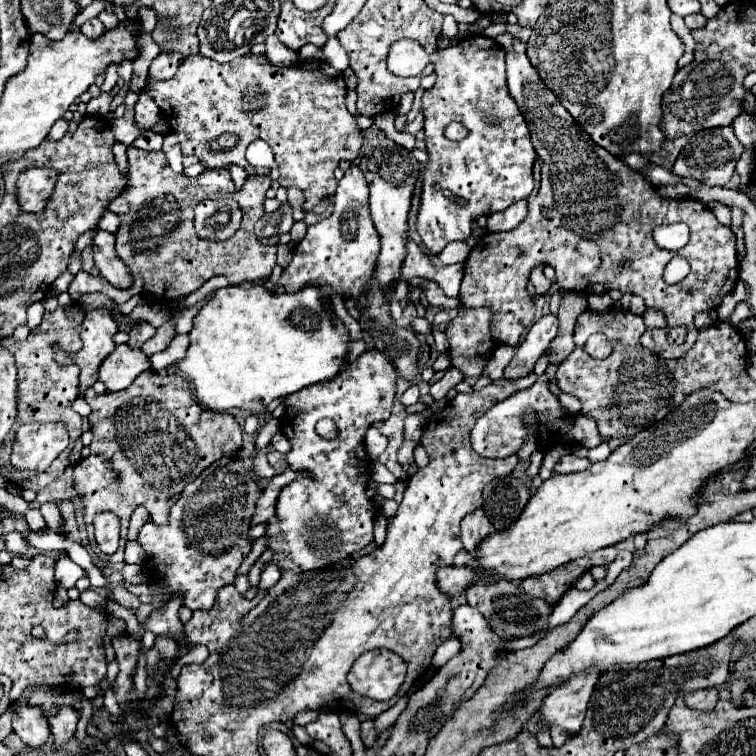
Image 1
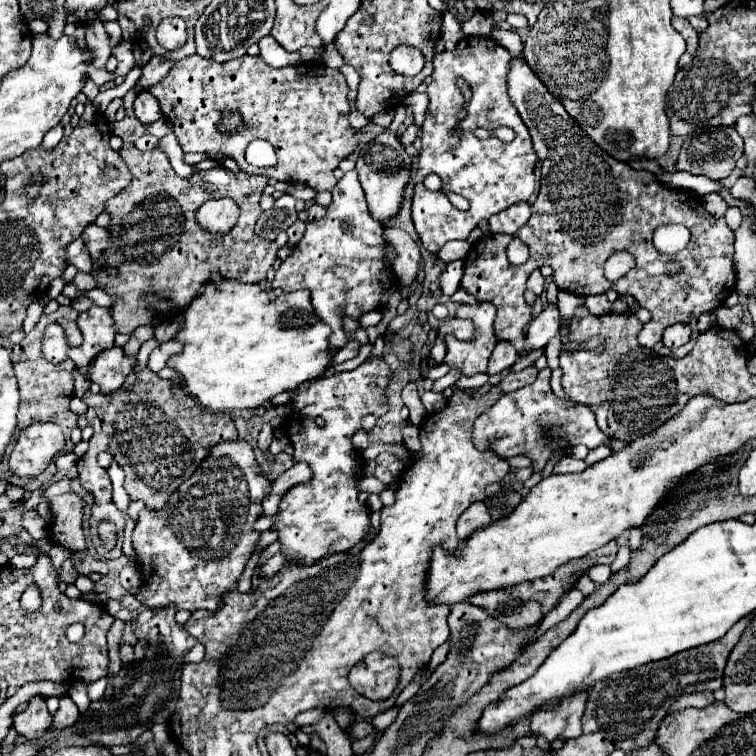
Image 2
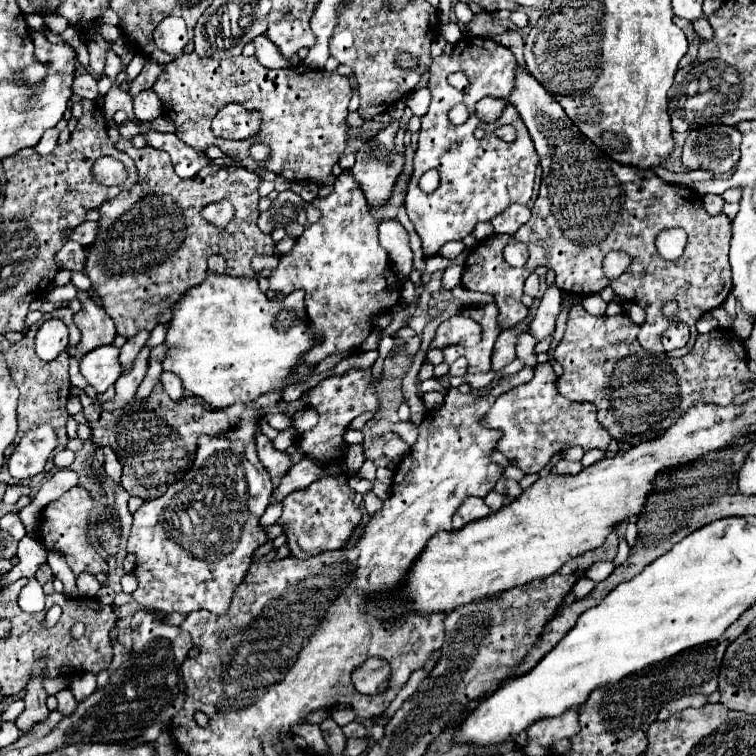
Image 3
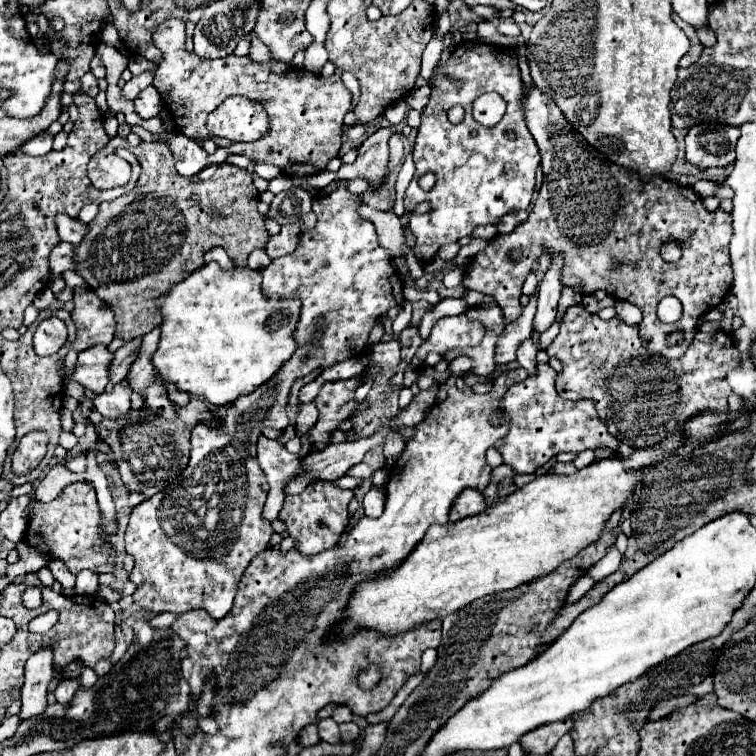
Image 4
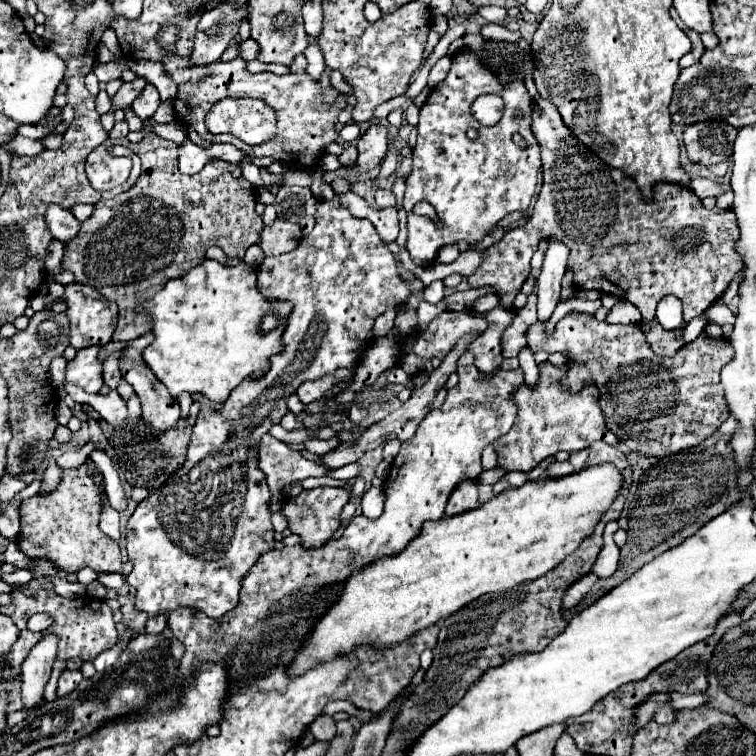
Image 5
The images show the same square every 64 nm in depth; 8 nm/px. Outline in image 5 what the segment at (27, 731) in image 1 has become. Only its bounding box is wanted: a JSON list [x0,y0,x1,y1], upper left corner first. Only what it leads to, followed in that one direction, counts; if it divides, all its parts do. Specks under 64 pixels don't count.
[22,634,58,710]

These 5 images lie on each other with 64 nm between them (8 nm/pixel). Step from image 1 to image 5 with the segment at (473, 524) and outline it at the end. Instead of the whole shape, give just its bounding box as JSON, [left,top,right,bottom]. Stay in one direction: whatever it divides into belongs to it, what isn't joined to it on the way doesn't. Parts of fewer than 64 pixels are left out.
[446,482,478,516]

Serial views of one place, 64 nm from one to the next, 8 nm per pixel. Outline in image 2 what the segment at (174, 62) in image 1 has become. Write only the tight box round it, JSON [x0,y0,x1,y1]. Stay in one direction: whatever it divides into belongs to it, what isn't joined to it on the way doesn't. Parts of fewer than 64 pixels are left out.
[136,56,174,90]

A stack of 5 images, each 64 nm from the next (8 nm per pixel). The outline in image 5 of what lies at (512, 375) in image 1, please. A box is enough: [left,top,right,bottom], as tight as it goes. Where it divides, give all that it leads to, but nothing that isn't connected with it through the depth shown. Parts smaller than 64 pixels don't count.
[538,240,568,320]

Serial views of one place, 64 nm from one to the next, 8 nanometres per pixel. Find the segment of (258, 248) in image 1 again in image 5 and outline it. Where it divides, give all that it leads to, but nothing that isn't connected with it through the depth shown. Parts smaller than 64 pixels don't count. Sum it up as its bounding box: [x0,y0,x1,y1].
[64,132,264,342]

